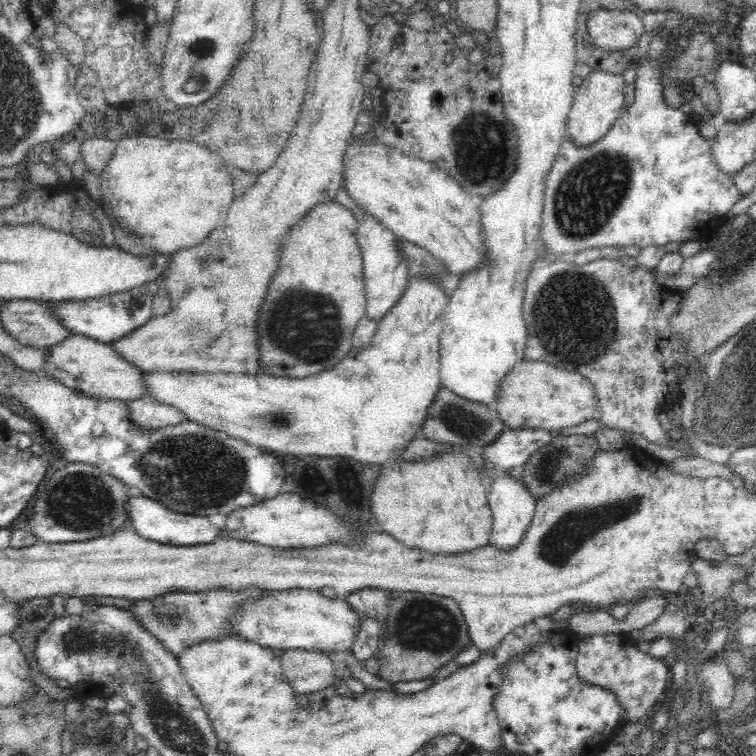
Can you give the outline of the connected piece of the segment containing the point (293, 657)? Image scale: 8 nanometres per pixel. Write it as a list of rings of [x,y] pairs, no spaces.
[[[284,651],[283,676],[294,692],[305,695],[332,687],[334,665],[327,654],[316,651]]]

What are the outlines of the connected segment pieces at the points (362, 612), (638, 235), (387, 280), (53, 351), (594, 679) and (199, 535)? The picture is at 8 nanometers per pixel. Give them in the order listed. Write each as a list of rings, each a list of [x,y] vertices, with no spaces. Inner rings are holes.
[[[363,589],[349,594],[345,599],[348,604],[362,617],[370,617],[382,622],[389,611],[388,592],[380,589]]]
[[[648,56],[635,68],[636,81],[632,85],[635,89],[636,100],[632,106],[628,107],[620,117],[616,119],[613,127],[592,146],[586,148],[578,148],[572,141],[568,134],[563,138],[560,150],[556,155],[554,164],[550,169],[550,173],[546,178],[544,191],[544,206],[541,216],[541,234],[540,242],[544,246],[545,255],[554,255],[560,257],[565,254],[577,255],[579,252],[585,251],[589,248],[598,247],[620,247],[620,246],[636,246],[640,250],[647,246],[666,246],[670,242],[684,242],[685,240],[710,241],[719,227],[725,220],[724,214],[742,198],[742,194],[738,191],[733,178],[727,176],[721,170],[718,170],[716,163],[712,160],[712,145],[709,140],[706,140],[696,127],[696,124],[690,118],[689,114],[684,114],[680,110],[673,110],[669,108],[662,98],[661,93],[661,67],[665,62],[656,62],[651,60]]]
[[[366,214],[357,223],[359,225],[355,237],[362,255],[362,276],[366,299],[364,316],[378,322],[394,306],[394,302],[404,294],[410,274],[406,267],[406,259],[400,253],[398,238],[392,231],[385,229],[374,217]]]
[[[69,334],[68,338],[60,340],[58,344],[44,348],[42,355],[42,373],[50,375],[64,387],[78,390],[86,396],[129,402],[144,395],[141,370],[122,359],[110,345],[82,335]]]
[[[597,634],[578,637],[577,639],[579,654],[576,661],[576,672],[578,679],[586,685],[610,689],[616,695],[618,705],[622,707],[623,724],[639,721],[640,718],[652,711],[652,706],[662,696],[664,688],[670,681],[670,671],[668,671],[664,662],[653,658],[649,653],[643,654],[640,652],[627,634]]]
[[[134,491],[129,496],[130,498],[126,498],[126,503],[130,504],[127,509],[127,525],[132,526],[132,529],[143,540],[152,540],[172,547],[190,547],[198,544],[209,544],[218,538],[219,530],[210,524],[207,517],[172,512],[158,501],[146,498],[141,493]]]

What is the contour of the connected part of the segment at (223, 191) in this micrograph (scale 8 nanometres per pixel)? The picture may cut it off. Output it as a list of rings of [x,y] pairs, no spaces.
[[[126,132],[126,134],[122,134],[122,138],[117,141],[117,149],[112,155],[108,168],[106,168],[104,174],[101,175],[101,194],[102,200],[104,201],[104,208],[106,208],[106,204],[112,208],[110,220],[119,222],[123,230],[132,230],[136,236],[140,236],[138,240],[143,242],[145,246],[151,247],[160,255],[169,256],[171,253],[178,252],[178,250],[193,247],[207,240],[211,232],[222,224],[228,209],[236,197],[234,195],[232,182],[232,176],[228,173],[228,167],[226,167],[222,157],[206,146],[200,145],[190,139],[167,140],[162,138],[162,152],[160,152],[160,137],[148,137]]]

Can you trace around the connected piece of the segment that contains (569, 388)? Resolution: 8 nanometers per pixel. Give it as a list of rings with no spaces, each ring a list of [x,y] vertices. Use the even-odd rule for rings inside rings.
[[[525,360],[514,364],[498,382],[493,407],[502,421],[502,430],[544,429],[555,432],[572,428],[584,420],[598,419],[596,393],[588,379],[542,360]]]

